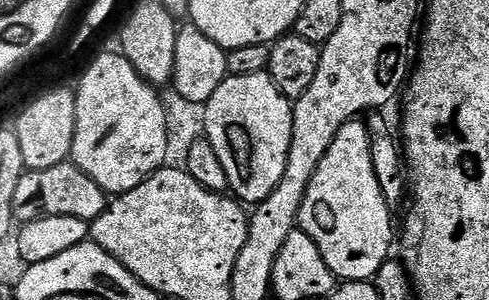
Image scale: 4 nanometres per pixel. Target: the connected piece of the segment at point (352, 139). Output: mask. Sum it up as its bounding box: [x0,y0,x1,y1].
[298,120,393,282]

